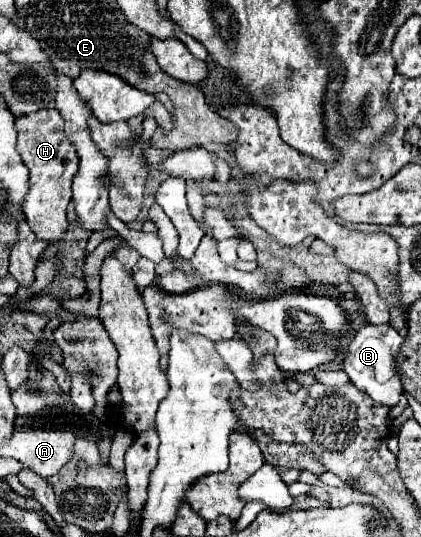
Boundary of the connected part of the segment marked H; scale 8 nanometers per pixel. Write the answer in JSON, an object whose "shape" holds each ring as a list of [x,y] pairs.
{"shape":[[[40,109],[36,113],[16,119],[16,131],[18,131],[16,149],[22,157],[22,163],[30,171],[30,179],[28,179],[30,191],[22,207],[32,233],[46,243],[58,243],[66,235],[66,227],[68,227],[66,207],[72,197],[70,185],[72,185],[72,177],[78,171],[78,153],[64,137],[62,129],[64,129],[64,121],[56,113],[56,109]]]}

